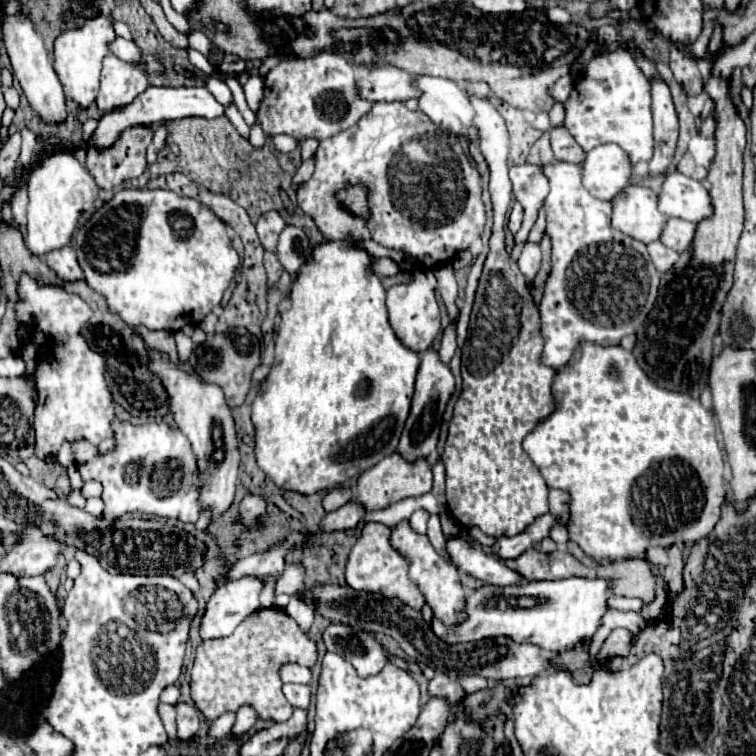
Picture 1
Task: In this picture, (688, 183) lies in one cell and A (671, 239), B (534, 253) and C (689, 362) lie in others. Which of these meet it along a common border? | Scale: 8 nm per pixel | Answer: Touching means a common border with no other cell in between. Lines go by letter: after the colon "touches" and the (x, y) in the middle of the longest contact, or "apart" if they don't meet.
A: touches (682, 219)
B: apart
C: touches (712, 205)

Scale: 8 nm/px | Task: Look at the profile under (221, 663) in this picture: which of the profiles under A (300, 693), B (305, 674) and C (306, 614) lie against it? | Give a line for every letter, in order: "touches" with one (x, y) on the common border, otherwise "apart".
A: touches (286, 698)
B: touches (290, 663)
C: touches (296, 621)

